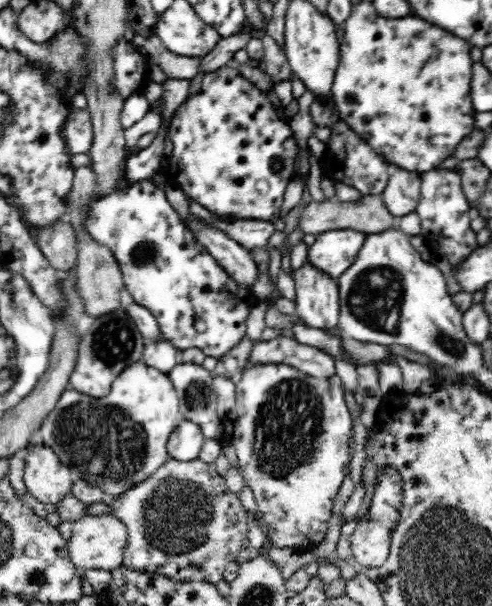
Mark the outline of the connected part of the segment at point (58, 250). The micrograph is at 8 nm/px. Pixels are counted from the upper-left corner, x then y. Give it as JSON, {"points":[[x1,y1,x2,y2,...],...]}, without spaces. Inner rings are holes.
{"points":[[57,221,39,228,39,236,34,241,53,268,61,273,73,270,77,258,77,239,68,222]]}

